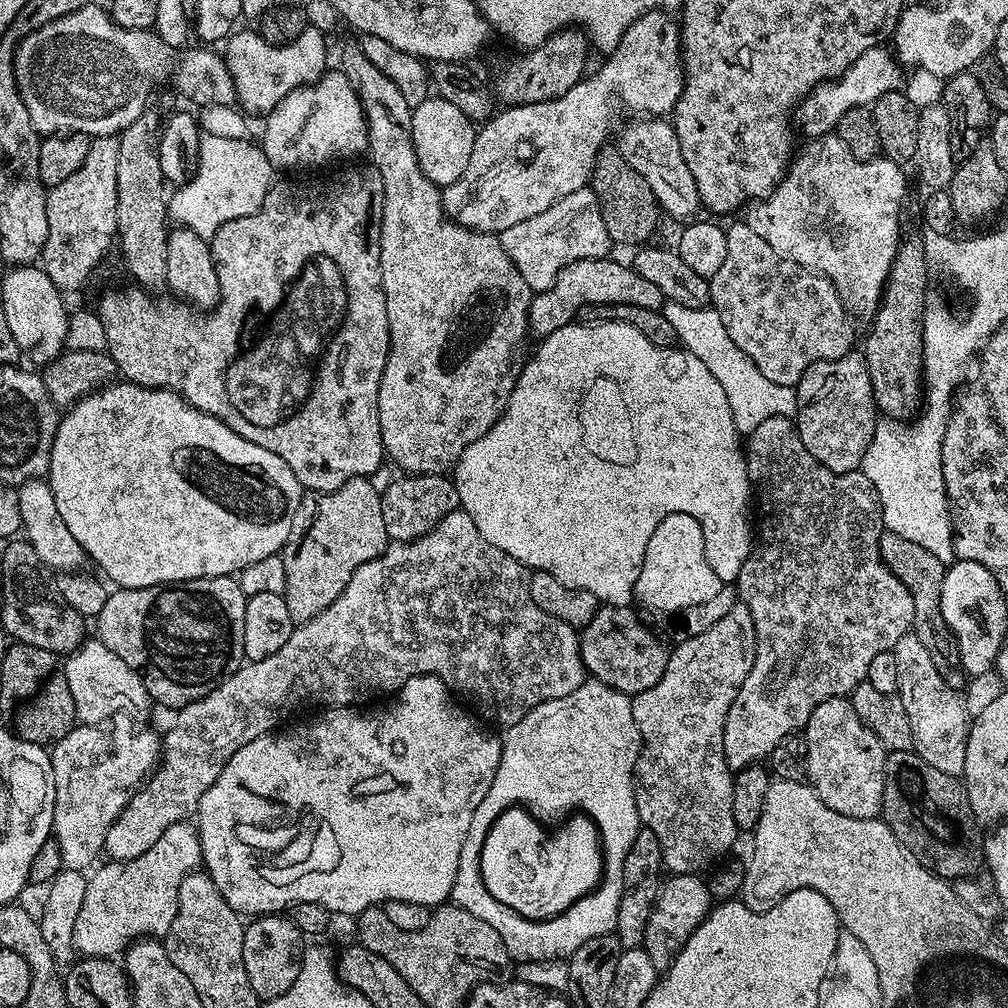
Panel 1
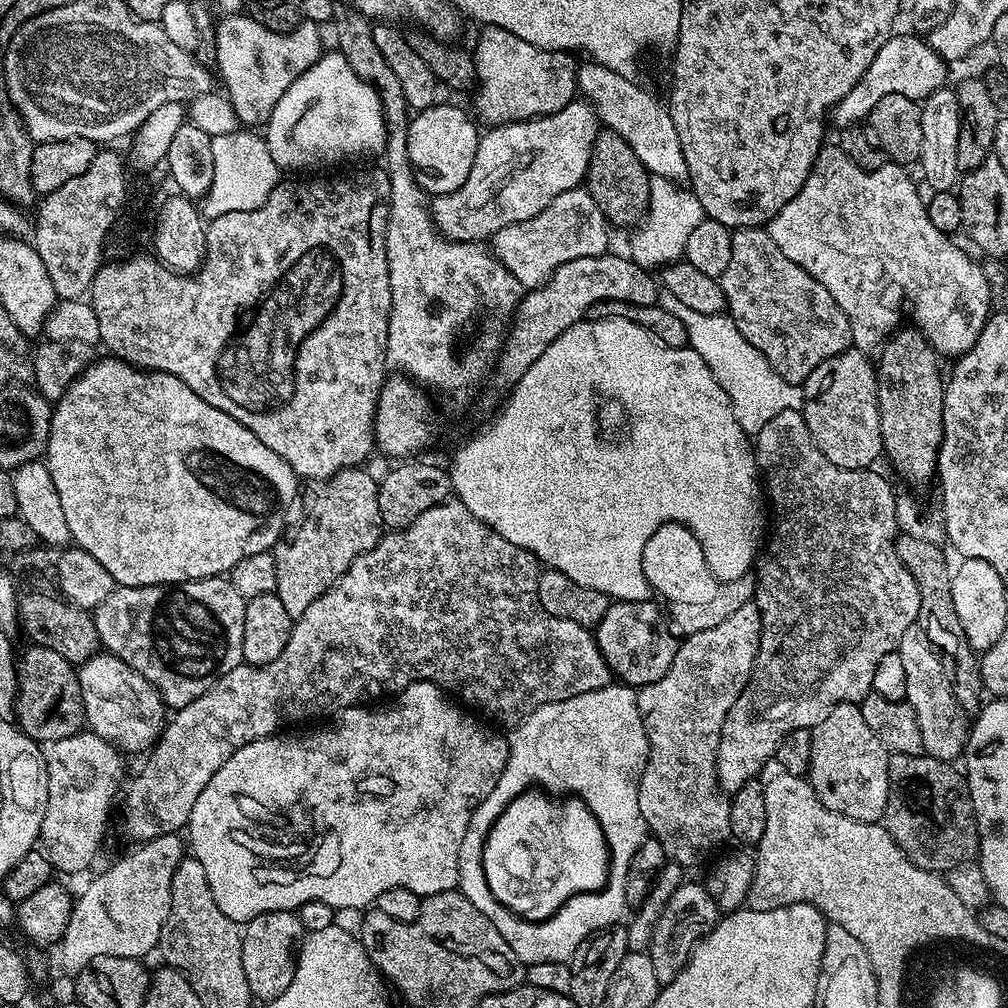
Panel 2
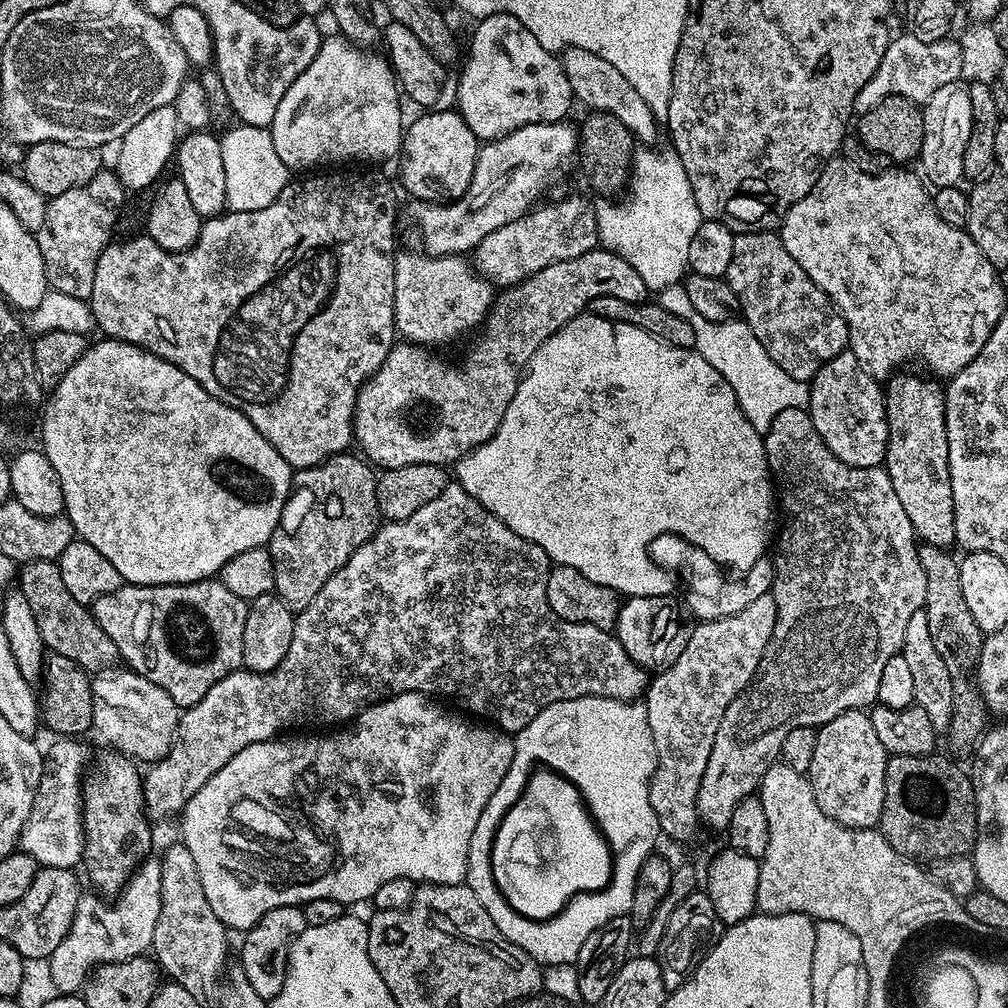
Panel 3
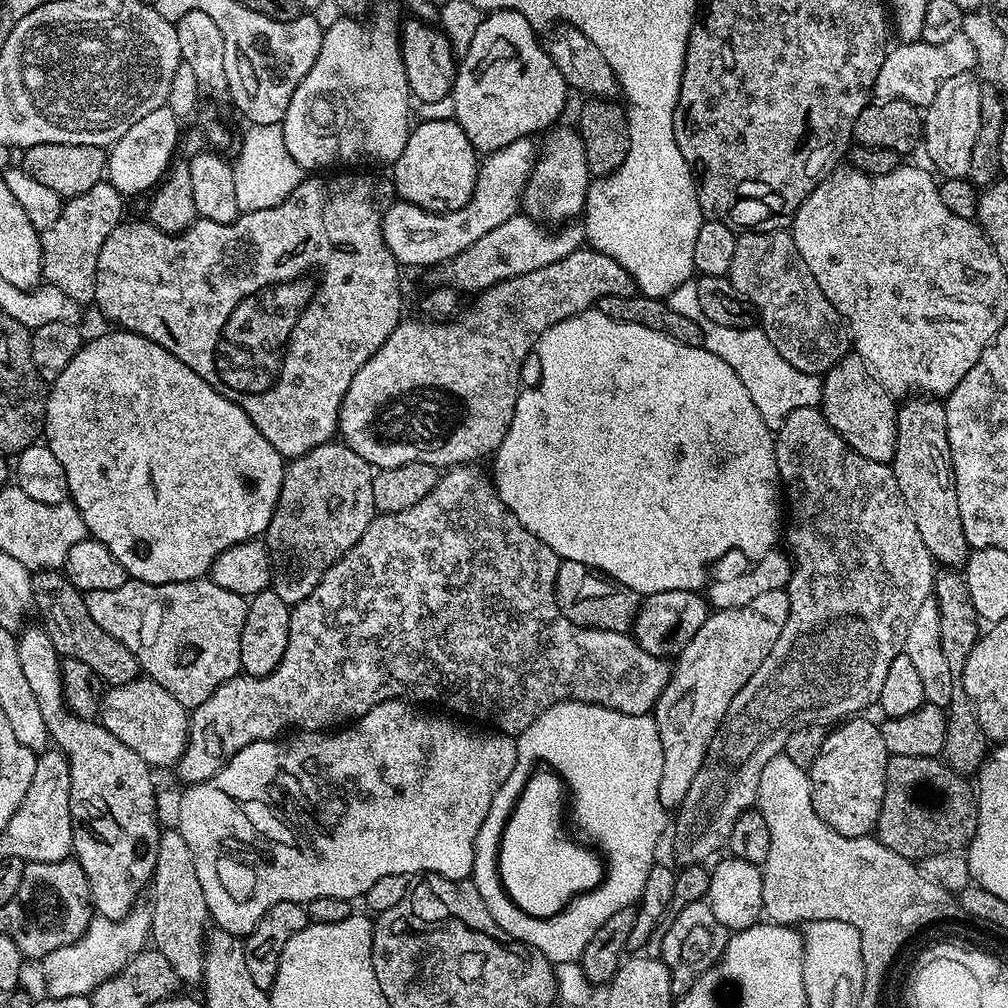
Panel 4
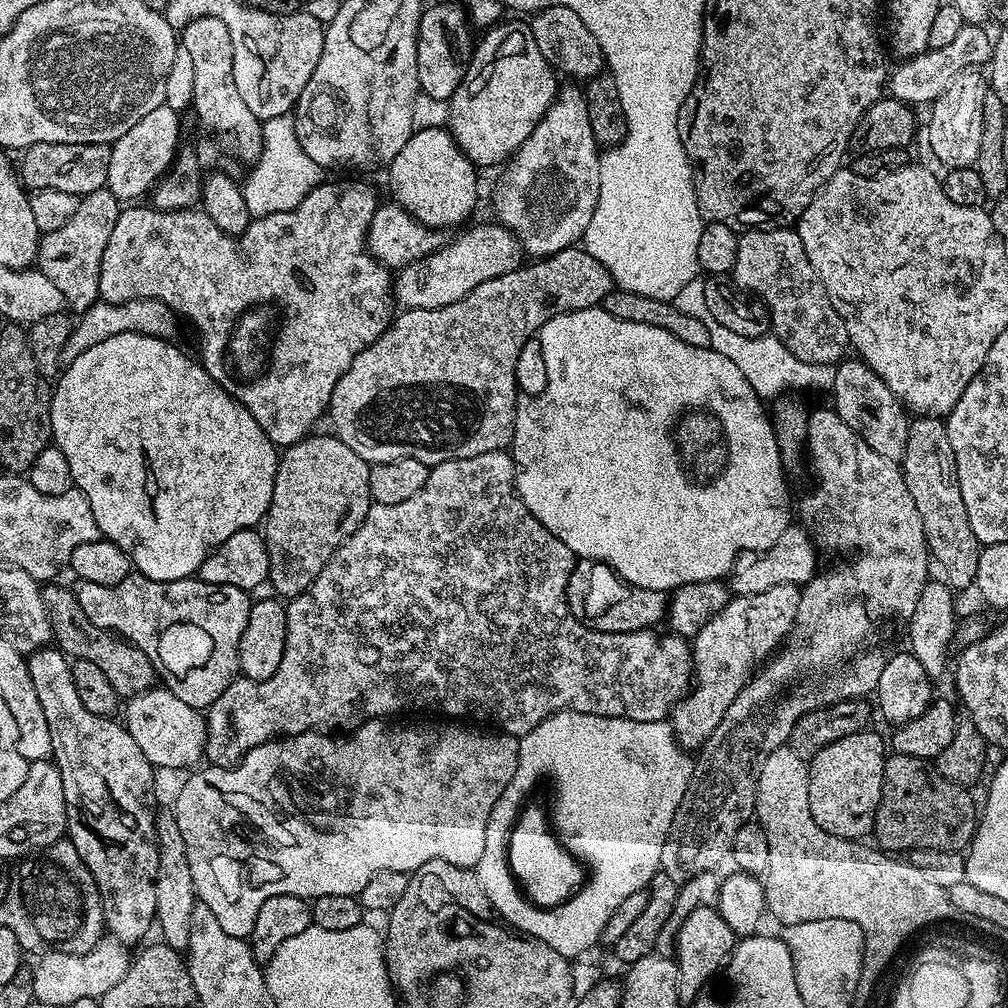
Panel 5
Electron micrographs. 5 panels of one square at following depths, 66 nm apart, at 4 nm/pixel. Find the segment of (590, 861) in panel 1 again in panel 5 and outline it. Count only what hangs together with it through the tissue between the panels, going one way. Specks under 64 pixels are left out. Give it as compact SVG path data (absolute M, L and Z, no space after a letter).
M516 810L506 830L506 870L516 894L538 912L554 912L570 906L582 892L592 886L592 878L570 860L570 848L548 836L544 818L538 810Z

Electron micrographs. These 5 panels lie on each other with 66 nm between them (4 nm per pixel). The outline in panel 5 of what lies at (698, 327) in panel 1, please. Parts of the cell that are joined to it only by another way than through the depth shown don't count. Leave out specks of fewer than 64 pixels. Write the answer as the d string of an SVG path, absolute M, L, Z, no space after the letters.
M696 277L686 284L678 292L673 300L676 308L682 310L684 314L704 321L707 330L710 331L711 348L724 358L728 358L734 366L738 367L743 377L746 378L751 388L764 400L770 400L785 395L786 390L802 390L810 386L814 390L824 390L830 392L835 383L838 364L806 363L802 362L796 355L783 346L777 336L768 333L758 338L746 338L745 335L737 334L734 330L727 329L722 323L711 317L710 310L707 309L705 298L705 279Z

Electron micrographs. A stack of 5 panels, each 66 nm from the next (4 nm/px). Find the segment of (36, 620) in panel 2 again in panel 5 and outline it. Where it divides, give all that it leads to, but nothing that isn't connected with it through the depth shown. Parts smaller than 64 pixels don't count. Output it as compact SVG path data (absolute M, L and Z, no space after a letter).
M45 583L40 590L42 606L46 606L46 614L50 618L55 647L69 658L94 662L94 666L100 667L102 674L110 678L110 686L114 686L121 698L131 698L157 687L158 673L148 655L138 646L109 632L107 628L94 626L94 622L86 618L86 610L82 610L75 591L60 583Z

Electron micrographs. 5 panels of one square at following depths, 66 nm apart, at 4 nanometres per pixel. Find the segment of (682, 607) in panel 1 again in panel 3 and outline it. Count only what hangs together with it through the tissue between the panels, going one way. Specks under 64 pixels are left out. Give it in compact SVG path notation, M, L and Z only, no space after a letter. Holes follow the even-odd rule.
M672 532L656 535L648 547L648 552L656 564L671 572L679 572L686 582L686 604L700 622L716 621L741 611L755 599L767 595L772 588L775 565L771 559L764 557L747 572L738 577L723 578L721 565L718 565L701 547L686 542L680 535ZM679 571L679 572L678 572ZM738 580L738 581L737 581Z

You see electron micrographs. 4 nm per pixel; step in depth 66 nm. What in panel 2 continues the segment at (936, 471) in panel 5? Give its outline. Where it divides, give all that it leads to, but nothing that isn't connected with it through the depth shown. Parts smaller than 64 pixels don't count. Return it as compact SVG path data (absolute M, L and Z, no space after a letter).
M914 326L897 329L881 345L876 360L876 393L878 394L879 422L882 427L883 453L889 456L899 474L908 481L922 486L936 476L937 454L944 437L942 406L944 405L945 379L940 374L938 354L920 330Z

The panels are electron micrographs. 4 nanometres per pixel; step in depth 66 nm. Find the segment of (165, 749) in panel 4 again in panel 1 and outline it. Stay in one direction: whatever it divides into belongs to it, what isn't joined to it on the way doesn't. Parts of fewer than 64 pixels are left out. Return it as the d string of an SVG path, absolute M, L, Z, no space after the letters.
M98 638L85 639L76 651L67 653L65 660L68 661L65 664L63 661L62 671L66 678L66 686L70 686L70 698L74 698L76 719L81 725L103 725L116 718L111 716L116 716L119 712L144 712L150 707L148 691L142 678L137 672L130 670L130 666L126 666L126 662L122 662L122 658L118 658L118 654L114 654L114 650L107 648Z

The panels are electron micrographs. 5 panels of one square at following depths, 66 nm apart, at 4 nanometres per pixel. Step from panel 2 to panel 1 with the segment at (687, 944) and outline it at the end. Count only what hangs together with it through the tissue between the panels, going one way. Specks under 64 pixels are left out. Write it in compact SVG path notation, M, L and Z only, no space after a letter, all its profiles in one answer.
M672 874L663 881L656 899L656 908L650 914L644 931L642 947L650 954L650 962L654 962L657 973L667 972L672 960L680 953L684 943L694 934L694 930L714 907L714 899L708 892L705 881L696 874Z

